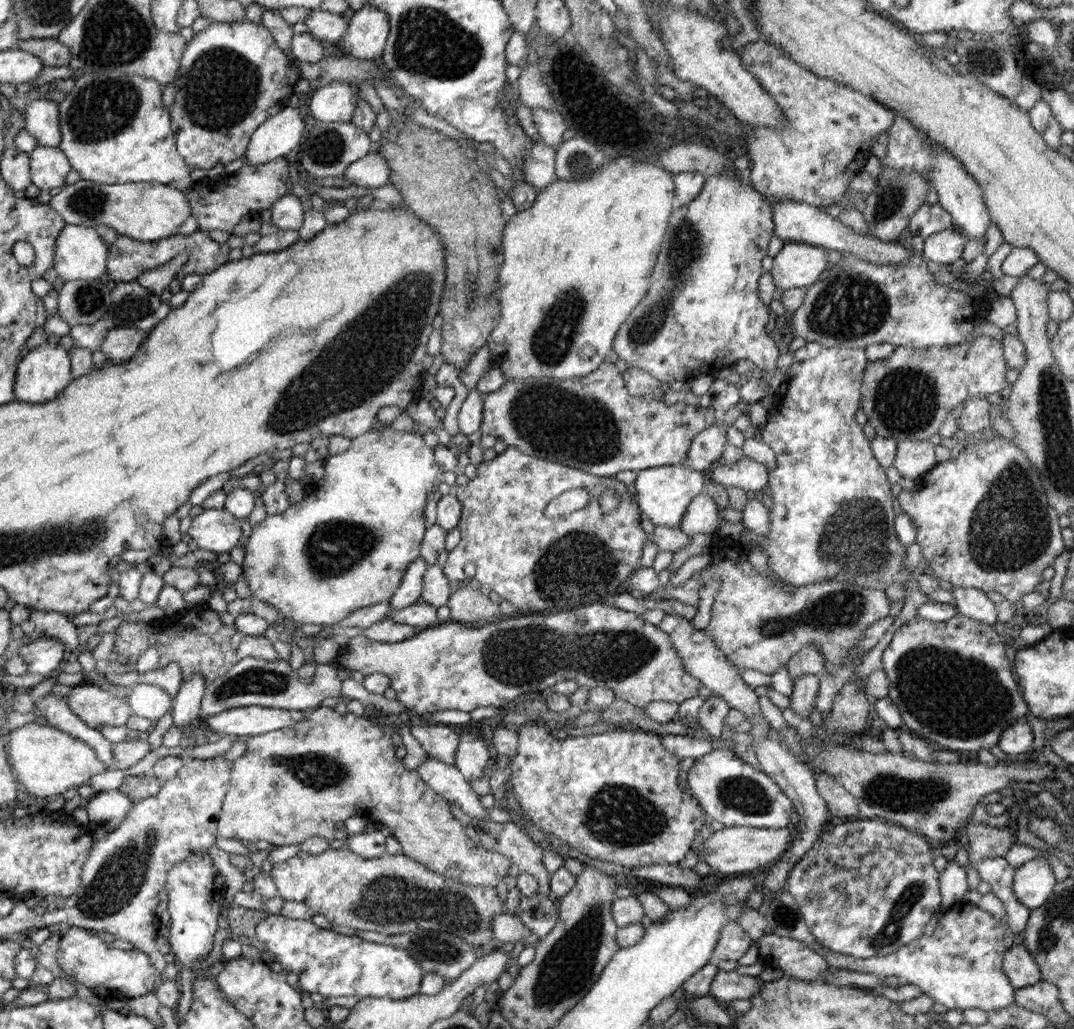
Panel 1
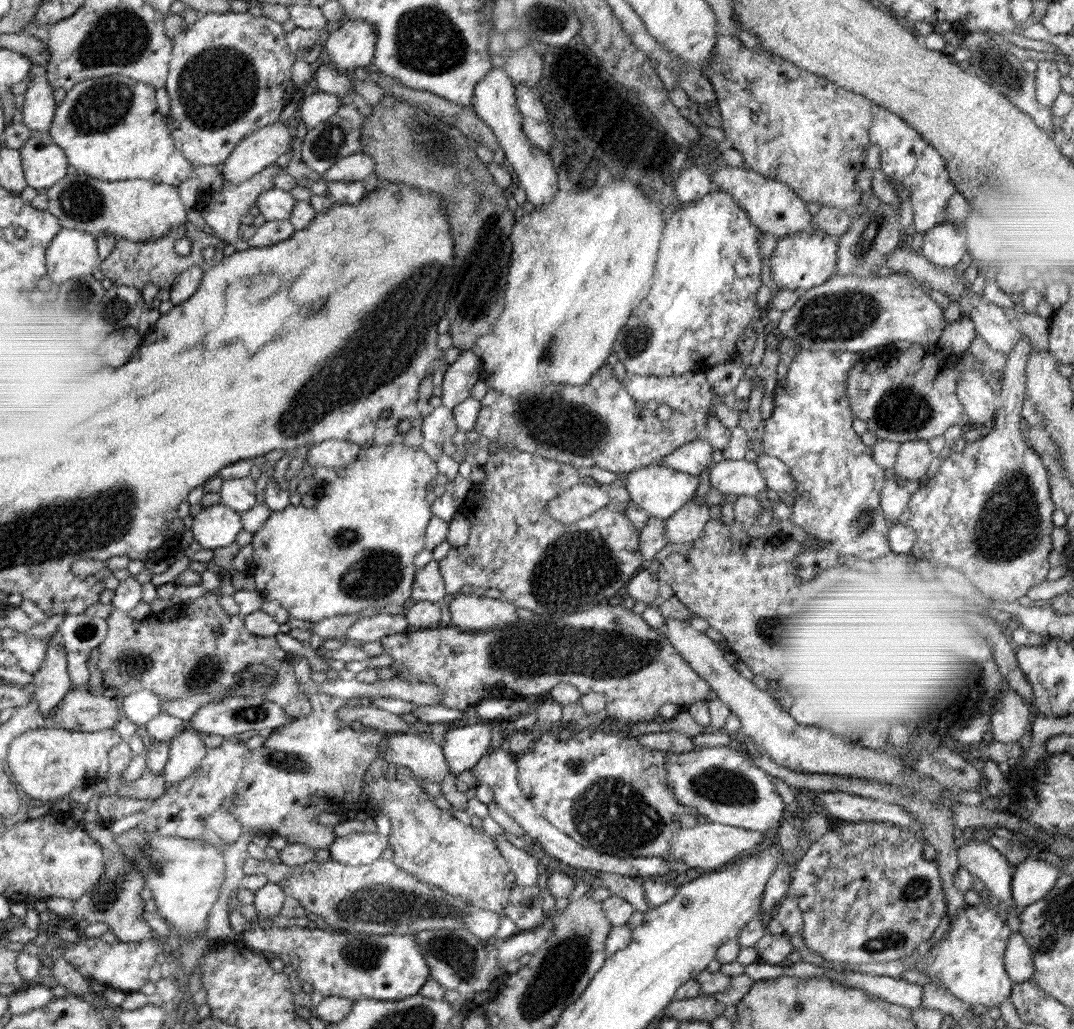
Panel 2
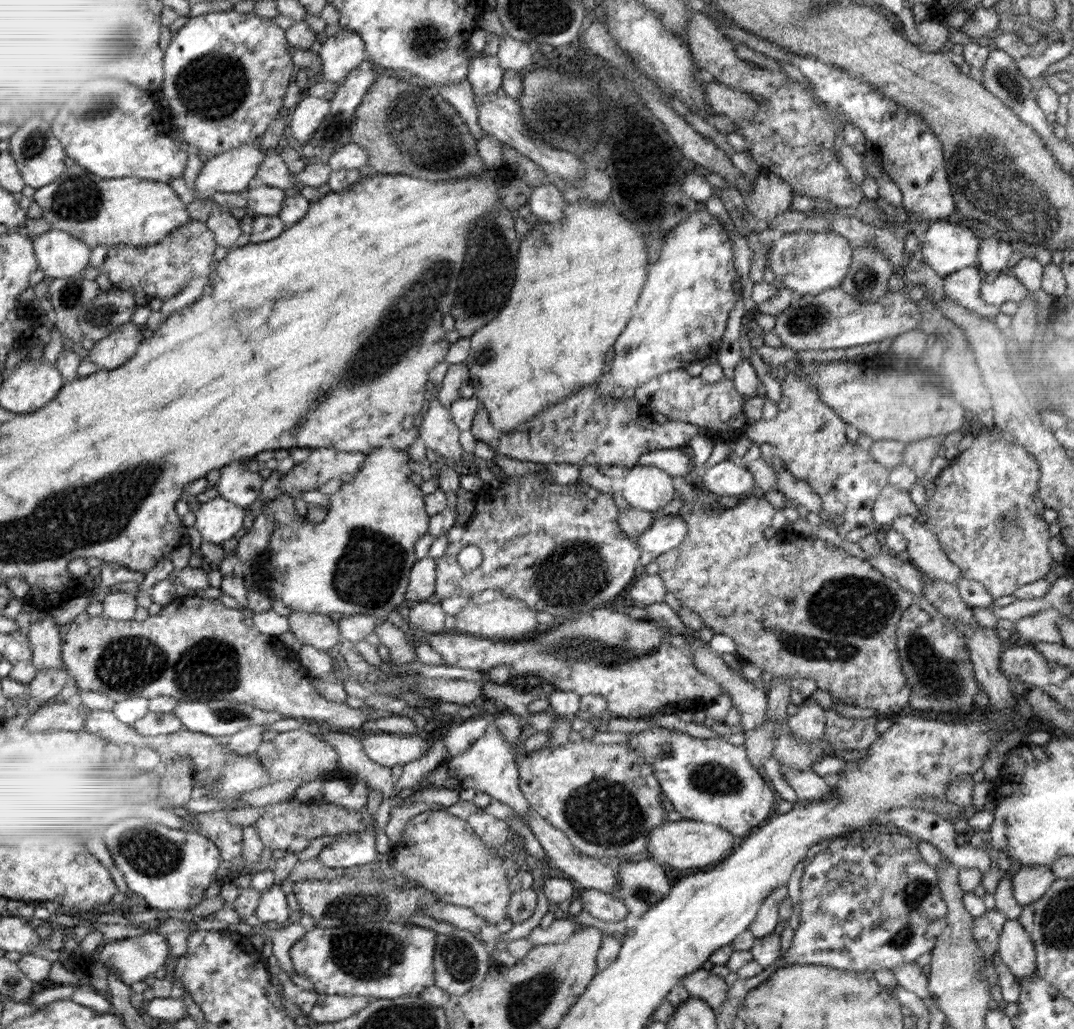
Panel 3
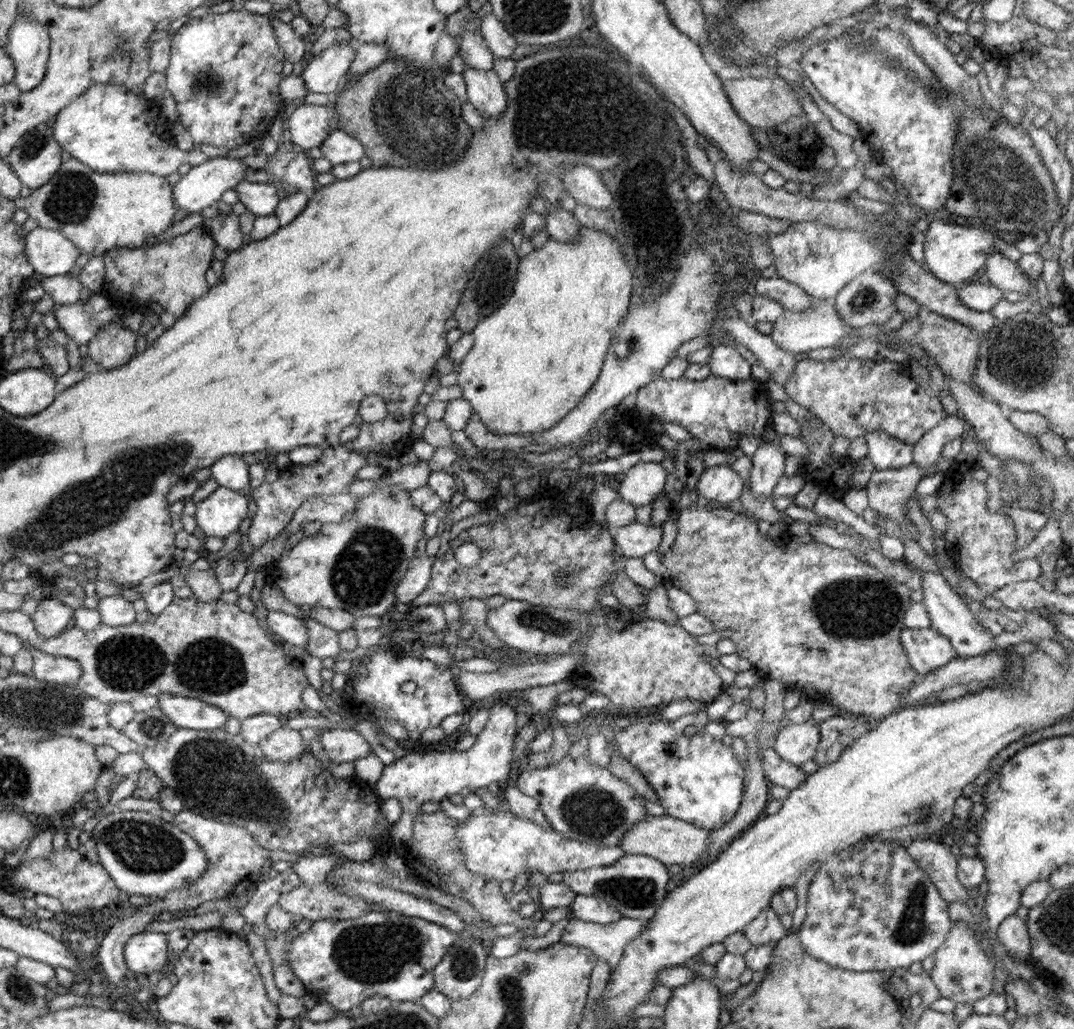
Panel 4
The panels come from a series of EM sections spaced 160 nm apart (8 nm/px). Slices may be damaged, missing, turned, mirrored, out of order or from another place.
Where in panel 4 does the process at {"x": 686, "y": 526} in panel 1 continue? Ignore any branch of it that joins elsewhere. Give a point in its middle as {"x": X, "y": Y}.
{"x": 635, "y": 540}

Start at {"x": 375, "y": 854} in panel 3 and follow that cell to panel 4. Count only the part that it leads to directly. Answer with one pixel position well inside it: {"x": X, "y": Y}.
{"x": 313, "y": 870}

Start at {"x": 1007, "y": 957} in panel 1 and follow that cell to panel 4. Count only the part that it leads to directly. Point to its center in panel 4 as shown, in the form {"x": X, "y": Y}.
{"x": 1014, "y": 934}

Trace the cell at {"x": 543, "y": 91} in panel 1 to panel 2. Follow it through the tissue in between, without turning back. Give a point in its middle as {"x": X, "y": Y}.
{"x": 525, "y": 67}

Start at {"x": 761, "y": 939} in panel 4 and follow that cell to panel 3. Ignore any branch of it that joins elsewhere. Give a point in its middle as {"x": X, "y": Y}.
{"x": 767, "y": 922}

